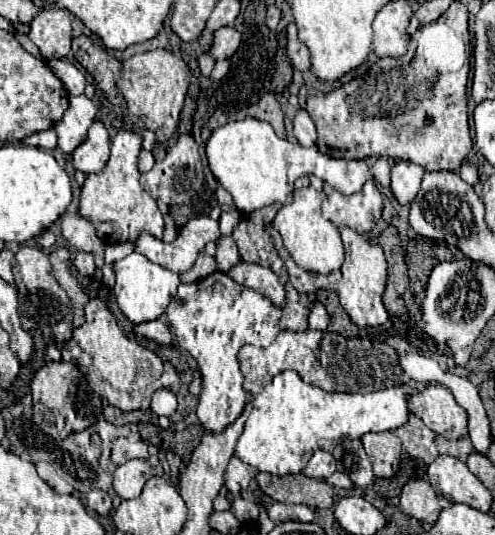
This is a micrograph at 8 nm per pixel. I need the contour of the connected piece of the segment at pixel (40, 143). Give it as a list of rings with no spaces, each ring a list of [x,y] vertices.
[[[54,128],[36,132],[36,134],[28,136],[28,138],[24,138],[24,144],[28,144],[28,146],[36,146],[36,148],[52,150],[52,148],[56,148],[56,132],[54,132]]]

